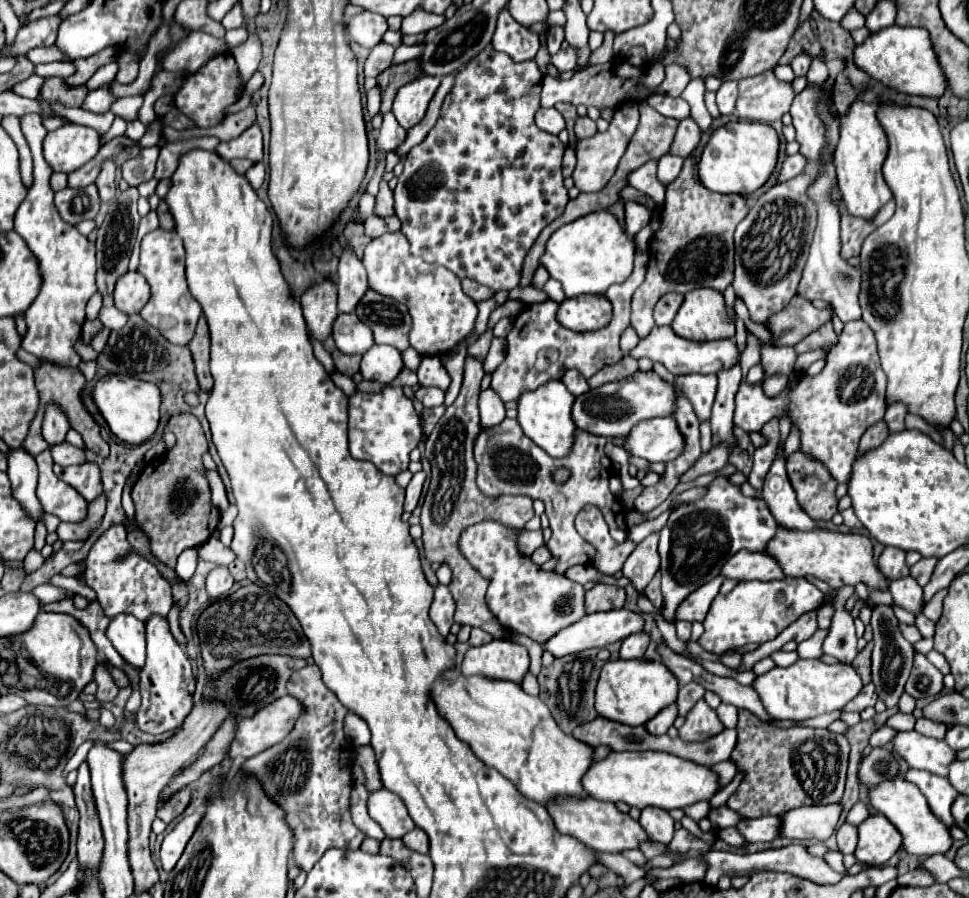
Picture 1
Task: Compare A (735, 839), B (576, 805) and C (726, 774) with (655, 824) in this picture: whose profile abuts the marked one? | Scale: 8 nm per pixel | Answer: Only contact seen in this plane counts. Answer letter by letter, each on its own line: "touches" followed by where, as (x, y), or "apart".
A: apart
B: touches (644, 830)
C: apart

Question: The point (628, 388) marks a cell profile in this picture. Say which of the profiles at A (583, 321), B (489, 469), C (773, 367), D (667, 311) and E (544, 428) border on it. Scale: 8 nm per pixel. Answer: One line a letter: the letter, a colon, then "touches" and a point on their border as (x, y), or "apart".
A: apart
B: touches (592, 433)
C: apart
D: apart
E: touches (571, 415)

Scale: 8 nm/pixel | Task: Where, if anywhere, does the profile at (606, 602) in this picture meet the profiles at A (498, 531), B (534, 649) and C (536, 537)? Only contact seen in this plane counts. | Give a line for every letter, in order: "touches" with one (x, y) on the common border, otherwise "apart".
A: touches (584, 603)
B: apart
C: apart

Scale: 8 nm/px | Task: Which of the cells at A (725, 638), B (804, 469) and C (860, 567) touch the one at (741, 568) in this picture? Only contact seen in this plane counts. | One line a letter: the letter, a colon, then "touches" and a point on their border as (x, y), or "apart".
A: touches (762, 580)
B: apart
C: touches (776, 562)

